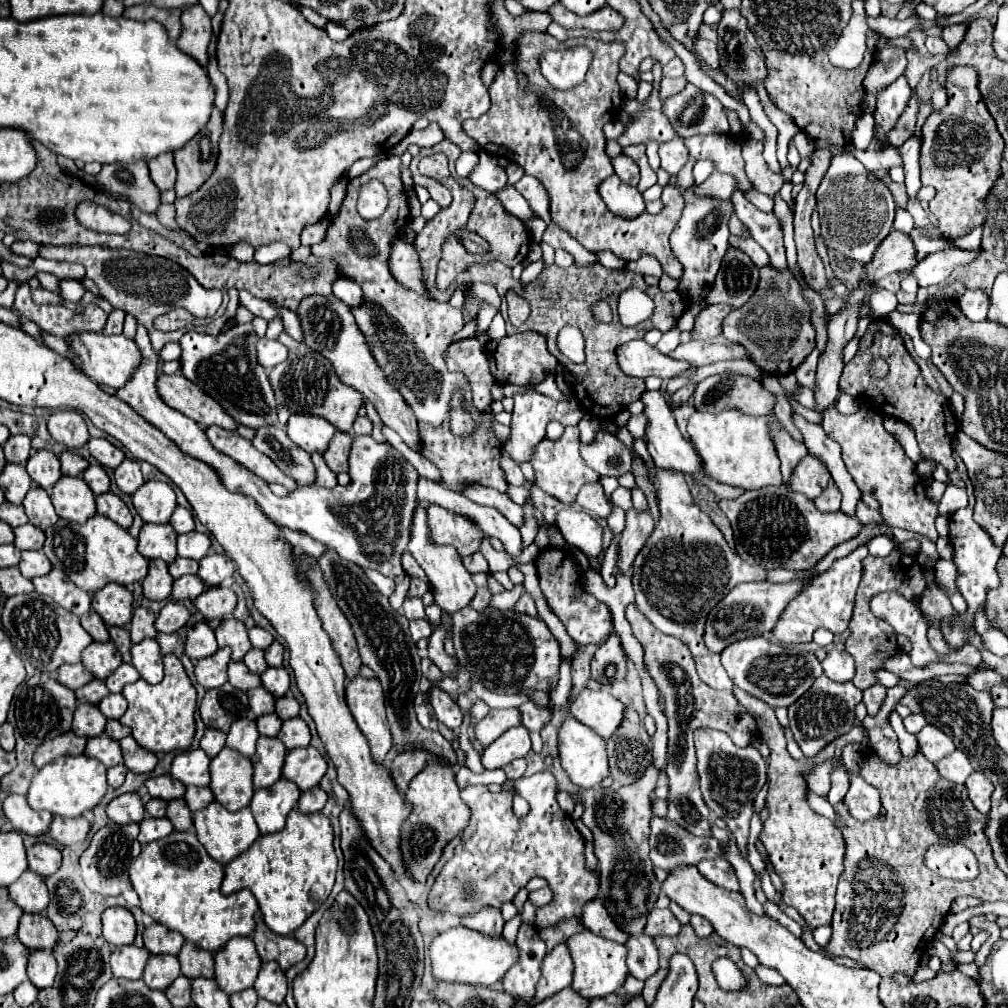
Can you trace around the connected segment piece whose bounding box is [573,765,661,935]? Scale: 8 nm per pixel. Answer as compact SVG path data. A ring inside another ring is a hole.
M649 765L641 779L631 785L603 789L595 785L585 789L575 799L583 799L585 813L581 821L595 835L595 855L599 861L599 877L601 877L601 899L623 931L631 935L639 935L645 927L649 911L655 907L661 883L655 879L653 863L649 859L649 821L653 817L651 801L661 771L655 765Z

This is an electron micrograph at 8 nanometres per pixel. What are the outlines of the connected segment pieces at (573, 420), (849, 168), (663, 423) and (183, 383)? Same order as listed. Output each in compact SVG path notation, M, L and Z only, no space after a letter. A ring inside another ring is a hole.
M527 383L527 391L525 395L519 393L519 395L513 395L513 401L515 401L515 409L513 409L513 423L511 423L511 435L509 435L509 441L505 445L505 451L517 461L517 463L523 463L523 461L529 461L531 459L531 449L535 447L535 443L539 443L543 437L545 437L545 427L549 421L559 421L563 426L577 425L583 417L583 409L577 403L567 403L567 401L555 401L547 395L539 395L537 391L533 391L533 385L535 383Z
M837 153L831 157L831 165L817 189L817 213L821 219L821 237L827 247L867 267L875 247L879 247L893 227L895 201L887 185L869 173L851 153Z
M645 391L641 395L641 401L645 403L645 413L649 417L649 425L647 425L647 433L645 433L645 439L649 441L647 443L647 451L651 453L655 465L663 467L663 469L673 469L673 471L689 473L689 475L703 473L703 461L697 455L693 443L685 441L685 437L677 429L677 423L675 423L673 415L671 415L669 401L665 399L665 395L661 391Z
M159 375L157 387L159 387L161 399L169 407L183 411L183 415L187 415L201 427L219 425L223 429L237 431L239 423L211 395L201 391L189 379L177 377L177 375Z

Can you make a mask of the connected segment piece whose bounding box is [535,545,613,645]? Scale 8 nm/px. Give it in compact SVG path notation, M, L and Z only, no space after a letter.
M545 547L539 551L537 559L537 573L541 581L541 591L551 607L551 611L563 621L567 627L567 633L571 639L579 645L589 645L589 643L603 643L603 639L613 631L613 613L611 609L595 599L583 585L583 571L575 559L573 553L559 549L559 547Z

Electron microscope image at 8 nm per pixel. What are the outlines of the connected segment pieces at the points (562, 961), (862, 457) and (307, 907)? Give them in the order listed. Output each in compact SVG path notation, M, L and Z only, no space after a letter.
M559 943L545 959L543 959L543 967L541 967L541 979L537 983L537 993L535 993L535 1001L539 1003L545 997L561 991L563 987L567 987L573 981L573 959L569 953L567 943Z
M831 405L831 407L827 407L823 411L823 429L825 429L825 433L831 439L835 439L841 445L841 449L843 449L843 461L847 465L847 471L851 473L851 477L857 483L857 487L861 489L861 493L871 493L879 501L879 505L881 505L879 511L881 511L881 515L883 515L883 519L885 519L885 523L889 527L907 529L907 531L925 535L931 541L939 539L939 533L935 529L937 505L925 497L925 479L917 473L915 463L903 451L899 451L899 447L895 447L895 439L885 431L881 417L867 415L865 411L857 411L853 415L841 415Z
M293 809L287 815L287 825L279 833L261 835L247 853L239 855L225 867L225 879L221 883L221 893L231 895L239 889L249 889L263 913L265 925L277 935L291 935L297 927L301 927L329 897L333 883L335 883L335 869L337 869L337 855L333 849L333 827L331 821L323 813L301 813Z

